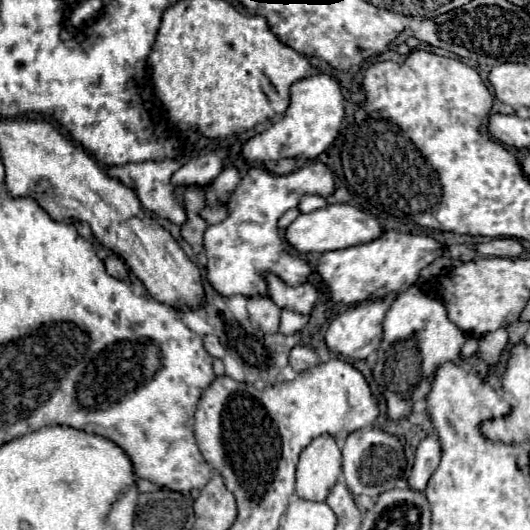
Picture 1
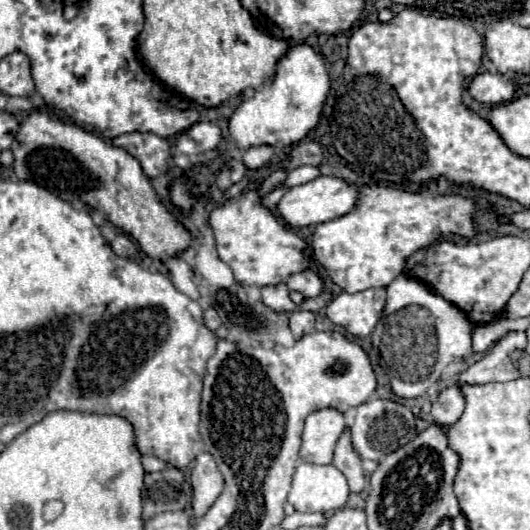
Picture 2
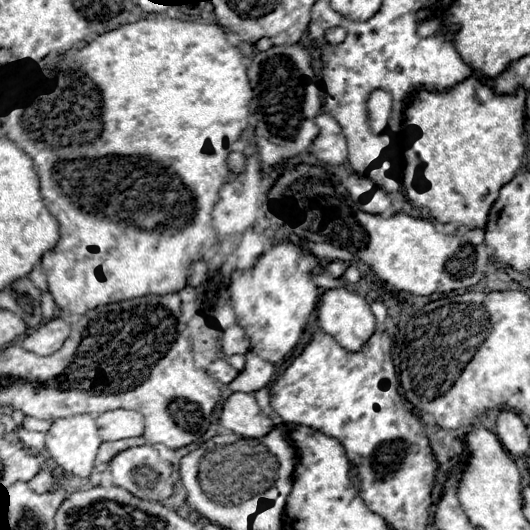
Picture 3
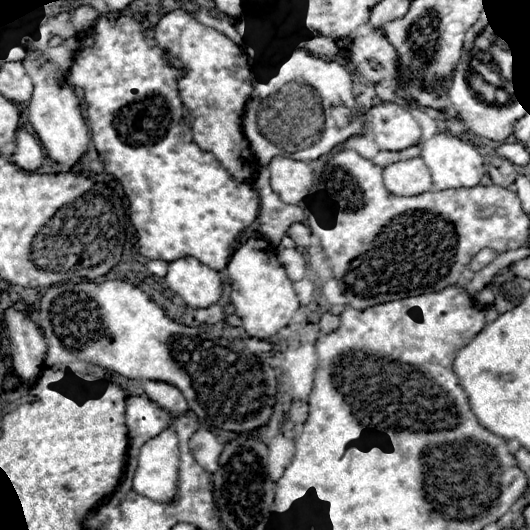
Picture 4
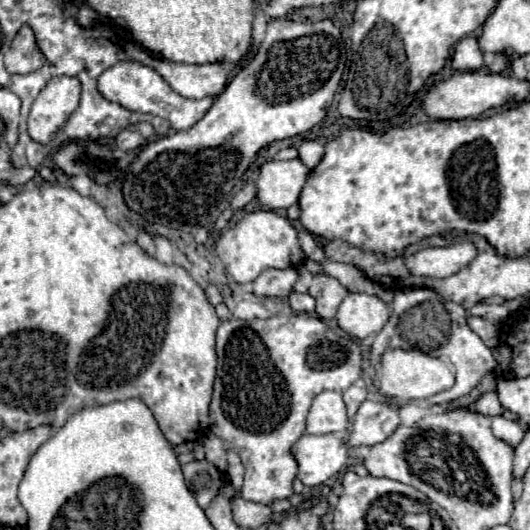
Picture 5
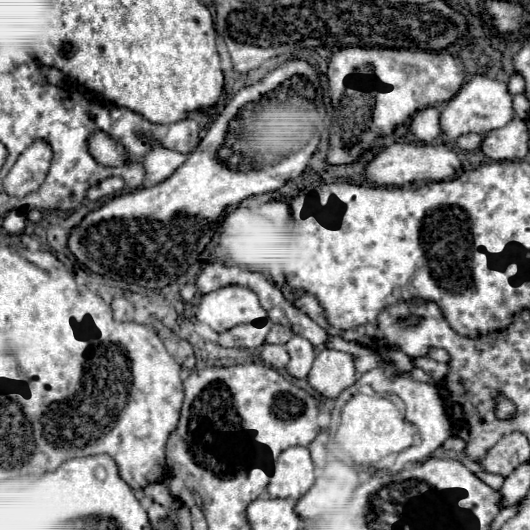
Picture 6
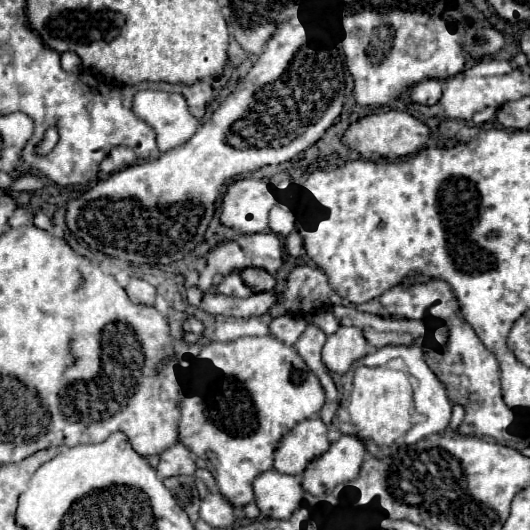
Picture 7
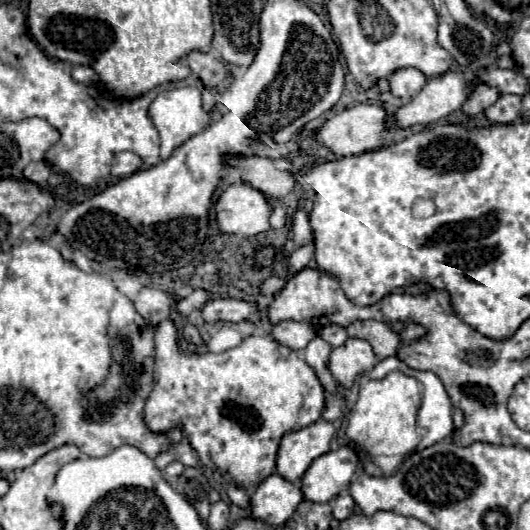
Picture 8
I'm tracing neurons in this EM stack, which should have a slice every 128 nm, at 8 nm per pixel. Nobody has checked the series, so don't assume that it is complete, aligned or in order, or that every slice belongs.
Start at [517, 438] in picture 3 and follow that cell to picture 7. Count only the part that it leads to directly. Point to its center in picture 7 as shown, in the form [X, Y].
[430, 92]

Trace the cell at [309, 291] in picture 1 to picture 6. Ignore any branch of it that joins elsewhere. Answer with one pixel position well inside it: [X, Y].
[302, 352]

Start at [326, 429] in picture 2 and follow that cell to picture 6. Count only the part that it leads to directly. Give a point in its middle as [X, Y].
[294, 475]

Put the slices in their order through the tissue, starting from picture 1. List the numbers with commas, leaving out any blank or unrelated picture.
1, 2, 3, 4, 5, 6, 7, 8

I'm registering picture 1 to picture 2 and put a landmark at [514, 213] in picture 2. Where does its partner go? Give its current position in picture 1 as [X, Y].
[523, 243]

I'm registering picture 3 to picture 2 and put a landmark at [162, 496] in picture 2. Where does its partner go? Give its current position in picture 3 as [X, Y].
[20, 299]

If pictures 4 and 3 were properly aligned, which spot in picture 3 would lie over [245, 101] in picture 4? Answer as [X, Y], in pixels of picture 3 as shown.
[284, 486]

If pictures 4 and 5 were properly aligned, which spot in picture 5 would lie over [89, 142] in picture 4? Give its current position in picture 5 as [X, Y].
[470, 118]

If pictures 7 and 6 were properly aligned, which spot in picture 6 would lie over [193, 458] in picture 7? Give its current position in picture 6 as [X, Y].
[177, 484]

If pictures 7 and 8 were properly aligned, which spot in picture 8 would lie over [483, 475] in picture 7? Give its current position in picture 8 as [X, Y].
[493, 481]

